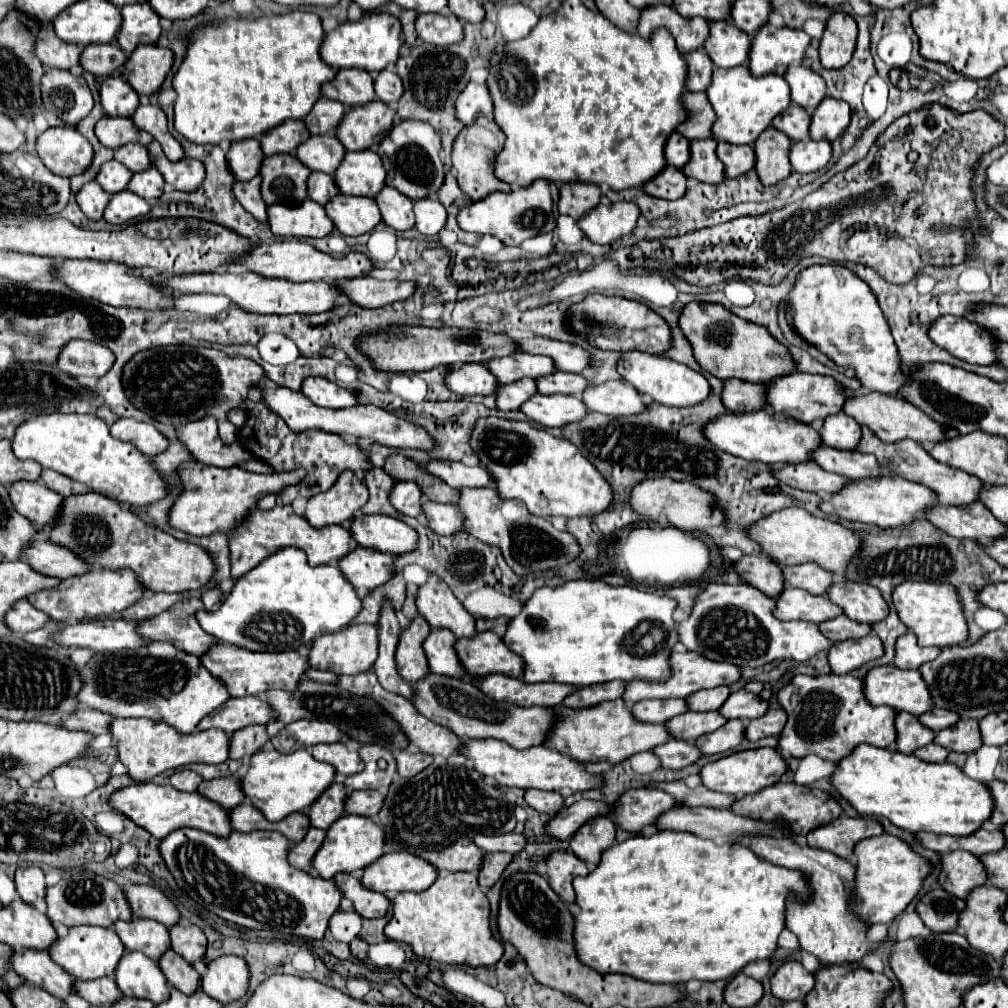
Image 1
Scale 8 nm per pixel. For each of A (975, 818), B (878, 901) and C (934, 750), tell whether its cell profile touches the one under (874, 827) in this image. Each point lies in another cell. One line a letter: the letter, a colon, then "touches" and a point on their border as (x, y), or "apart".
A: touches (869, 816)
B: touches (862, 840)
C: apart

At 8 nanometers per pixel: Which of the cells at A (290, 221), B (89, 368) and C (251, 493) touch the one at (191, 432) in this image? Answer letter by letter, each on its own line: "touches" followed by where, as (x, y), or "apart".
A: apart
B: apart
C: touches (215, 466)

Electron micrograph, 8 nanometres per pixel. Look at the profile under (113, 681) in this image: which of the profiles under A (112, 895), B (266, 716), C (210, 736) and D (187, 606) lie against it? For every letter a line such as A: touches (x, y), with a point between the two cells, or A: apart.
A: apart
B: touches (211, 713)
C: touches (158, 720)
D: touches (177, 647)

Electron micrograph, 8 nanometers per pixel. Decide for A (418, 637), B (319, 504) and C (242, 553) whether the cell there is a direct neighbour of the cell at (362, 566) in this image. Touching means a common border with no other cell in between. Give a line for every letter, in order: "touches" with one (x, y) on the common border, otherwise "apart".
A: apart
B: apart
C: touches (347, 554)

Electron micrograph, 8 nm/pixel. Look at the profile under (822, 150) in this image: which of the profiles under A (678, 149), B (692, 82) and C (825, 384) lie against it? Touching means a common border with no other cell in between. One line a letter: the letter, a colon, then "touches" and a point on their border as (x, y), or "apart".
A: apart
B: apart
C: apart

